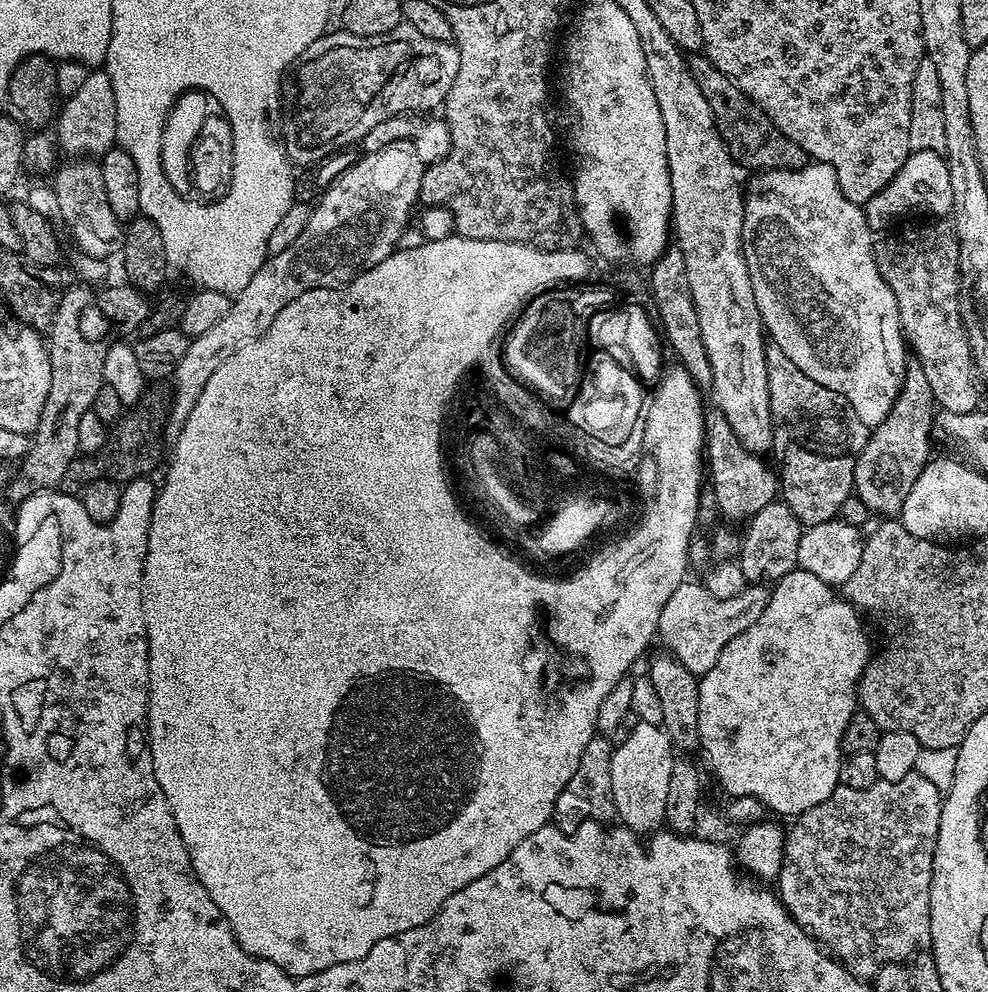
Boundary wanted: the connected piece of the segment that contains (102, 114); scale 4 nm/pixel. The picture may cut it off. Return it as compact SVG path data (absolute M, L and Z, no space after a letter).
M89 71L86 82L82 87L74 90L74 94L67 97L59 105L58 115L54 120L54 127L57 132L59 151L65 152L68 158L99 158L105 156L116 144L116 103L114 102L114 86L110 82L107 71Z

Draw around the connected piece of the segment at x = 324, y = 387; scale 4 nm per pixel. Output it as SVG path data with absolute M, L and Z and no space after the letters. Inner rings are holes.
M451 234L451 235L449 235L449 236L446 236L446 237L444 237L444 238L442 238L442 239L441 239L441 240L427 240L427 239L425 239L425 240L424 240L424 241L423 241L423 242L421 242L421 243L422 243L422 244L420 244L420 245L418 245L418 246L417 246L417 248L404 248L404 247L401 247L401 248L400 248L400 249L399 249L399 250L397 250L397 251L395 251L395 252L393 252L393 253L392 253L392 256L391 256L391 257L390 257L390 258L386 258L386 259L385 259L385 260L383 260L383 261L382 261L382 262L378 262L378 266L374 266L374 267L373 267L373 268L371 268L371 269L370 269L370 270L366 270L366 271L365 271L365 272L364 272L364 273L362 273L362 275L361 275L361 276L356 276L356 277L355 277L355 278L353 278L353 280L352 280L352 281L350 281L350 282L349 282L349 283L348 283L348 284L343 284L343 285L342 285L342 287L340 287L340 288L315 288L315 289L314 289L314 290L306 290L306 294L298 294L298 298L294 298L294 302L290 302L290 303L289 303L289 304L287 304L287 305L286 305L286 306L282 306L282 310L281 310L281 311L280 311L280 313L279 313L279 314L278 314L278 318L274 318L274 322L270 322L270 330L266 330L266 334L262 334L262 335L261 335L261 336L257 336L257 337L256 337L256 339L254 339L254 340L249 340L249 341L248 341L248 343L246 343L246 344L244 344L244 345L243 345L243 346L242 346L242 347L240 347L240 349L238 349L238 351L236 351L236 352L235 352L235 353L234 353L234 354L230 354L230 358L226 358L226 362L222 362L222 366L218 366L218 370L214 370L214 374L210 374L210 382L206 382L206 386L202 386L202 394L198 394L198 402L194 402L194 410L190 410L190 418L186 418L186 422L185 422L185 423L184 423L184 425L183 425L183 426L182 426L182 430L181 430L181 431L180 431L180 433L178 433L178 435L177 435L177 436L175 436L175 438L174 438L174 443L173 443L173 444L176 444L176 445L174 445L174 446L173 446L173 448L172 448L172 445L171 445L171 448L170 448L170 456L171 456L171 452L172 452L172 461L170 461L170 462L169 462L169 464L168 464L168 473L166 473L166 474L165 474L165 476L164 476L164 485L163 485L163 484L162 484L162 483L161 483L161 484L160 484L160 485L159 485L159 488L158 488L158 491L157 491L157 493L156 493L156 501L155 501L155 502L154 502L154 506L153 506L153 507L152 507L152 517L151 517L151 518L150 518L150 530L149 530L149 531L148 531L148 549L147 549L147 550L146 550L146 558L145 558L145 559L144 559L144 577L143 577L143 578L142 578L142 582L141 582L141 583L140 583L140 589L141 589L141 590L142 590L142 614L143 614L143 615L144 615L144 625L145 625L145 626L146 626L146 634L147 634L147 635L148 635L148 749L149 749L149 750L150 750L150 754L151 754L151 755L152 755L152 761L153 761L153 762L154 762L154 778L155 778L155 779L156 779L156 781L157 781L157 782L158 782L158 786L159 786L159 787L160 787L160 789L161 789L161 790L162 790L162 794L163 794L163 795L164 795L164 797L165 797L165 798L166 798L166 802L167 802L167 803L168 803L168 805L169 805L169 806L170 806L170 814L171 814L171 815L172 815L172 817L173 817L173 818L174 818L174 822L175 822L175 823L176 823L176 825L177 825L177 826L178 826L178 834L179 834L179 835L180 835L180 837L181 837L181 838L182 838L182 842L183 842L183 843L184 843L184 845L185 845L185 846L186 846L186 850L187 850L187 851L188 851L188 853L189 853L189 854L190 854L190 862L191 862L191 863L192 863L192 869L193 869L193 870L194 870L194 874L195 874L195 875L196 875L196 877L197 877L197 878L198 878L198 882L202 882L202 886L203 886L203 887L204 887L204 889L205 889L205 890L206 890L206 894L210 894L210 898L211 898L211 899L212 899L212 901L213 901L213 902L214 902L214 906L218 906L218 910L219 910L219 911L220 911L220 913L222 913L222 914L223 914L223 916L224 916L224 920L225 920L225 921L226 921L226 922L227 922L227 923L228 923L228 925L229 925L229 926L230 926L230 930L231 930L231 931L232 931L232 933L233 933L233 934L234 934L234 938L235 938L235 939L236 939L236 940L237 940L237 941L238 941L238 942L239 942L239 943L240 943L240 945L241 945L241 946L242 946L242 947L243 947L243 948L245 948L245 949L246 949L246 950L247 950L247 952L249 952L249 954L251 954L251 955L252 955L252 956L255 956L255 957L256 957L256 959L257 959L257 960L269 960L269 961L270 961L270 962L274 962L274 966L278 966L278 967L279 967L279 968L281 968L281 970L283 970L283 972L286 972L286 973L288 973L288 975L289 975L289 976L309 976L309 975L310 975L310 974L318 974L318 973L319 973L319 972L321 972L321 971L322 971L322 970L326 970L326 969L327 969L327 968L329 968L329 967L330 967L330 966L338 966L338 965L339 965L339 964L341 964L341 963L342 963L342 962L354 962L354 961L355 961L355 960L357 960L357 959L358 959L358 958L366 958L366 954L370 954L370 950L374 950L374 946L375 946L375 945L376 945L376 944L377 944L377 943L378 943L378 942L382 942L382 938L390 938L390 937L391 937L391 936L397 936L397 935L398 935L398 934L402 934L402 933L403 933L403 932L405 932L405 931L406 931L406 930L414 930L414 926L422 926L422 925L423 925L423 924L425 924L425 923L426 923L426 922L430 922L430 918L434 918L434 914L438 914L438 910L439 910L439 909L440 909L440 907L442 907L442 906L443 906L443 904L444 904L444 903L445 903L445 902L446 902L446 898L450 898L450 894L454 894L454 893L455 893L455 892L457 892L457 891L458 891L458 890L462 890L462 889L463 889L463 888L465 888L465 887L466 887L466 886L470 886L470 882L474 882L474 881L475 881L475 880L477 880L477 879L478 879L478 878L482 878L482 874L490 874L490 870L494 870L494 866L498 866L498 862L502 862L502 861L503 861L503 860L505 860L505 858L506 858L506 857L507 857L507 856L508 856L508 855L509 855L509 854L510 854L510 850L514 850L514 846L518 846L518 842L522 842L522 838L530 838L530 834L534 834L534 830L538 830L538 829L539 829L539 828L542 828L542 827L545 827L545 825L547 825L547 824L548 824L548 823L549 823L549 821L551 821L551 820L552 820L552 819L553 819L553 816L554 816L554 813L555 813L555 811L556 811L556 803L557 803L557 802L558 802L558 798L559 798L559 797L560 797L560 795L561 795L561 794L562 794L562 790L563 790L563 789L564 789L564 787L565 787L565 786L566 786L566 782L570 782L570 778L574 778L574 770L578 770L578 762L579 762L579 760L580 760L580 759L582 759L582 750L586 750L586 742L590 742L590 741L591 741L591 740L592 740L592 738L593 738L593 736L595 736L595 735L597 735L597 731L596 731L596 719L597 719L597 718L598 718L598 705L600 705L600 703L602 703L602 698L606 698L606 694L610 694L610 690L614 690L614 686L618 686L618 682L619 682L619 681L620 681L620 680L622 680L622 679L625 679L625 677L627 677L627 676L628 676L628 675L629 675L629 673L628 673L628 671L630 671L630 670L631 670L631 668L632 668L632 667L634 667L634 666L635 666L635 664L636 664L636 659L638 659L638 658L639 658L639 656L640 656L640 655L642 655L642 654L643 654L643 652L644 652L644 651L646 651L646 650L647 650L647 648L648 648L648 643L650 643L650 642L651 642L651 640L652 640L652 639L653 639L653 640L654 640L654 641L655 641L655 640L656 640L656 639L657 639L657 636L658 636L658 629L659 629L659 626L660 626L660 619L661 619L661 618L662 618L662 606L666 606L666 602L670 602L670 594L674 594L674 590L678 590L678 586L679 586L679 585L680 585L680 584L683 584L683 583L685 583L685 580L686 580L686 577L687 577L687 576L684 576L684 575L686 575L686 574L687 574L687 572L688 572L688 543L690 543L690 542L691 542L691 540L692 540L692 527L694 527L694 526L695 526L695 524L696 524L696 520L698 520L698 513L697 513L697 512L695 512L695 510L682 510L682 508L686 508L686 506L682 506L682 502L684 502L684 504L686 504L686 502L688 502L688 504L690 504L690 502L694 502L694 486L701 486L701 485L700 485L700 483L699 483L699 482L698 482L698 481L696 481L696 478L668 478L668 480L676 480L676 484L680 484L680 488L662 488L662 489L660 489L660 490L655 490L655 492L654 492L654 495L655 495L655 496L676 496L676 504L672 504L672 520L676 520L676 524L644 524L644 525L642 525L642 526L641 526L641 528L620 528L620 524L616 524L616 520L612 520L612 510L602 510L602 512L599 512L599 510L598 510L598 509L596 509L596 508L592 508L592 504L591 504L591 502L592 502L592 503L593 503L593 501L592 501L592 500L591 500L591 499L588 499L588 498L596 498L596 488L584 488L584 487L583 487L583 486L576 486L576 484L575 484L575 482L574 482L574 481L572 481L572 479L571 479L571 478L569 478L569 477L568 477L568 475L570 475L570 473L572 473L572 456L564 456L564 460L560 460L560 452L556 452L556 464L532 464L532 472L520 472L520 520L464 520L464 512L460 512L460 508L456 508L456 500L452 500L452 488L448 488L448 480L444 480L444 472L440 472L440 456L436 456L436 427L438 427L438 422L439 422L439 421L440 421L440 408L444 408L444 396L448 396L448 388L452 388L452 380L456 380L456 376L460 376L460 368L464 368L464 364L468 364L468 363L469 363L469 362L471 362L471 361L472 361L472 359L474 359L474 357L476 357L476 352L480 352L480 348L484 348L484 344L488 344L488 339L490 339L490 330L491 330L491 329L492 329L492 325L493 325L493 324L498 324L498 323L500 323L500 322L502 322L502 321L503 321L503 319L505 319L505 318L506 318L506 317L508 317L508 316L509 316L509 313L513 313L513 311L514 311L514 310L515 310L515 309L517 309L517 307L518 307L518 305L520 305L520 304L521 304L521 303L522 303L522 302L523 302L523 300L525 300L525 299L526 299L526 298L527 298L527 296L532 296L532 292L536 292L536 291L537 291L537 290L539 290L539 289L540 289L540 288L543 288L543 286L544 286L544 284L552 284L552 282L553 282L553 281L557 281L557 280L560 280L560 279L561 279L561 278L563 278L563 277L567 277L567 276L569 276L569 274L572 274L572 275L574 275L574 274L576 274L576 273L578 273L578 272L582 272L582 271L584 271L584 270L587 270L587 269L589 269L589 268L591 268L591 267L592 267L592 266L593 266L593 265L594 265L594 264L593 264L593 261L592 261L592 260L591 260L591 259L590 259L590 258L588 258L588 256L587 256L587 254L586 254L586 253L584 253L584 252L580 252L580 251L581 251L581 250L577 250L577 249L576 249L576 248L567 248L567 249L566 249L566 250L554 250L554 251L553 251L553 252L551 252L551 251L550 251L550 250L538 250L538 249L537 249L537 248L531 248L531 246L529 246L529 245L528 245L528 244L511 244L511 243L510 243L510 242L490 242L490 241L489 241L489 240L468 240L468 239L466 239L466 238L465 238L465 237L464 237L464 236L457 236L457 235L455 235L455 234ZM556 472L560 472L560 473L561 473L561 474L563 474L563 475L564 475L564 476L563 476L563 477L562 477L562 478L558 478L558 477L557 477L557 476L556 476Z

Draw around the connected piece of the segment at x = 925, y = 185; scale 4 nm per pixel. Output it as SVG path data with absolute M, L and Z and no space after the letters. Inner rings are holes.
M934 150L909 151L906 162L890 178L890 182L874 198L863 205L864 217L869 228L879 230L895 216L920 216L916 218L944 218L951 213L954 190L950 190L950 170L943 155Z

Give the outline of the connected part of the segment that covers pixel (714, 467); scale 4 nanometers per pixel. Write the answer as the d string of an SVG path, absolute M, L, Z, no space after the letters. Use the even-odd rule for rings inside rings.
M713 414L713 416L709 415L707 417L707 420L706 420L706 472L707 472L707 475L710 477L710 484L712 480L712 492L714 495L716 495L716 504L718 507L720 507L721 514L725 516L725 518L723 518L725 521L735 522L734 520L741 520L741 522L747 522L751 520L754 514L758 514L758 510L762 510L762 506L766 506L772 500L777 499L778 476L777 476L777 473L773 471L773 469L771 472L771 470L768 469L766 465L764 465L764 460L765 460L765 457L763 455L757 454L755 452L751 452L750 450L746 450L746 446L742 446L742 442L734 434L734 430L731 428L731 426L728 425L728 422L724 416L721 416L719 414Z

